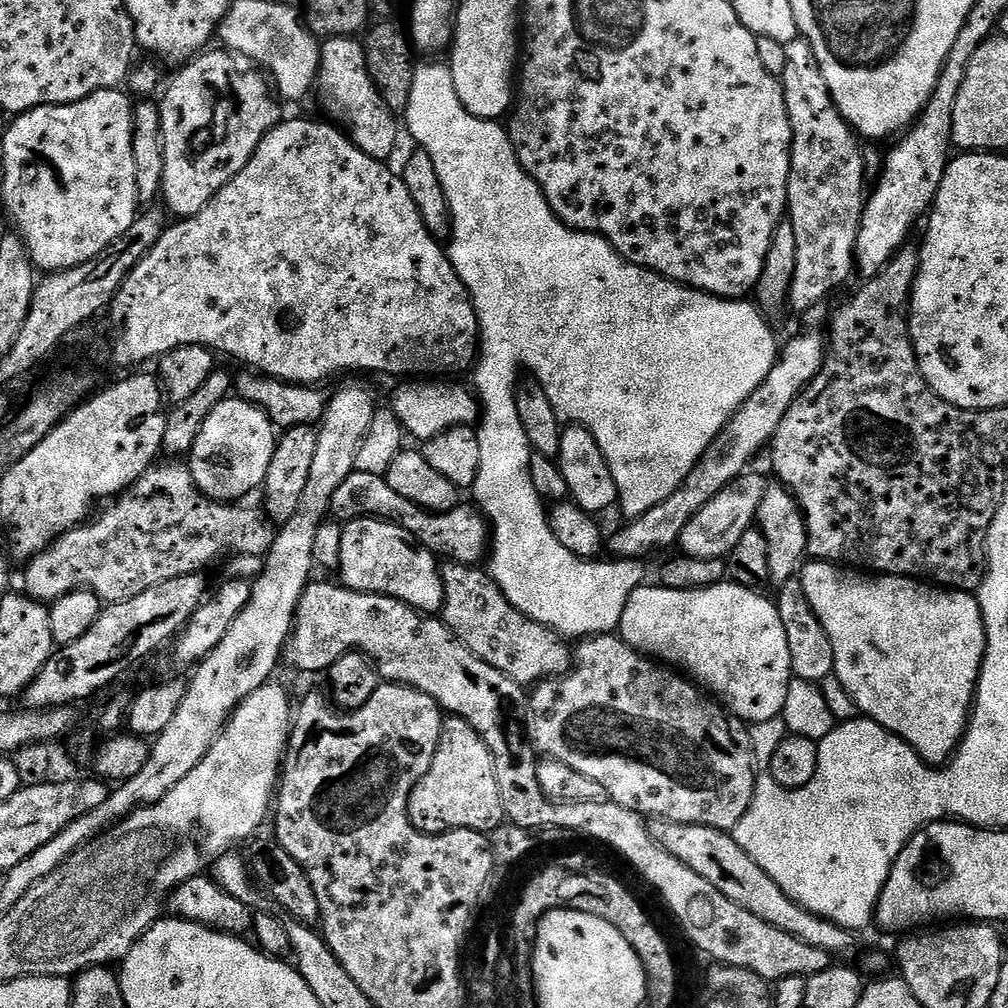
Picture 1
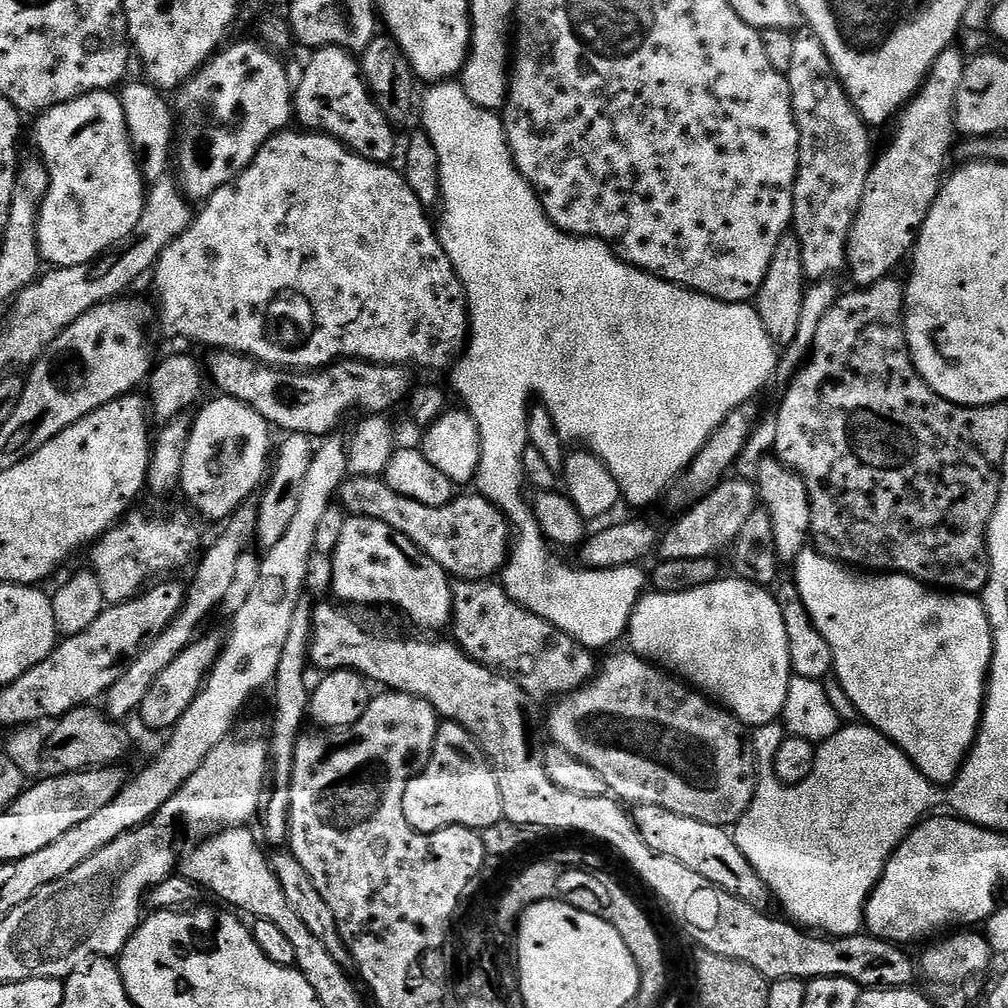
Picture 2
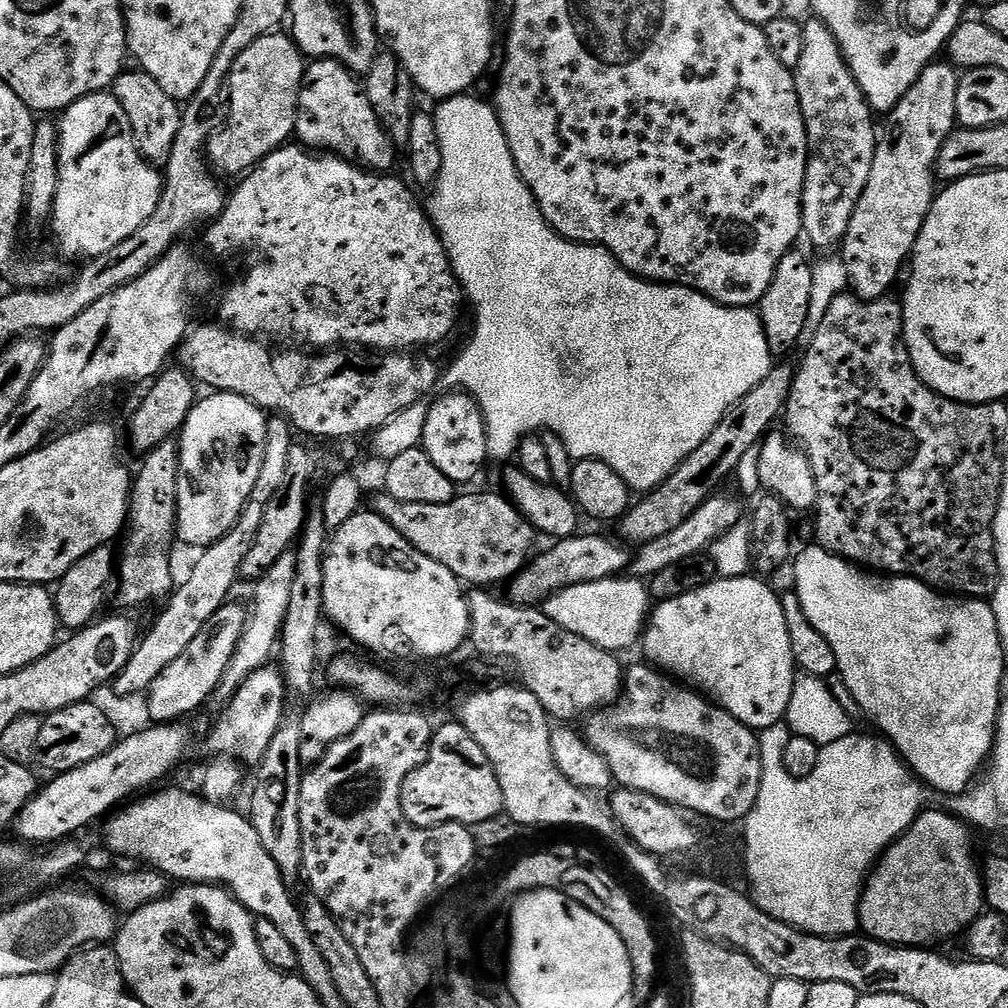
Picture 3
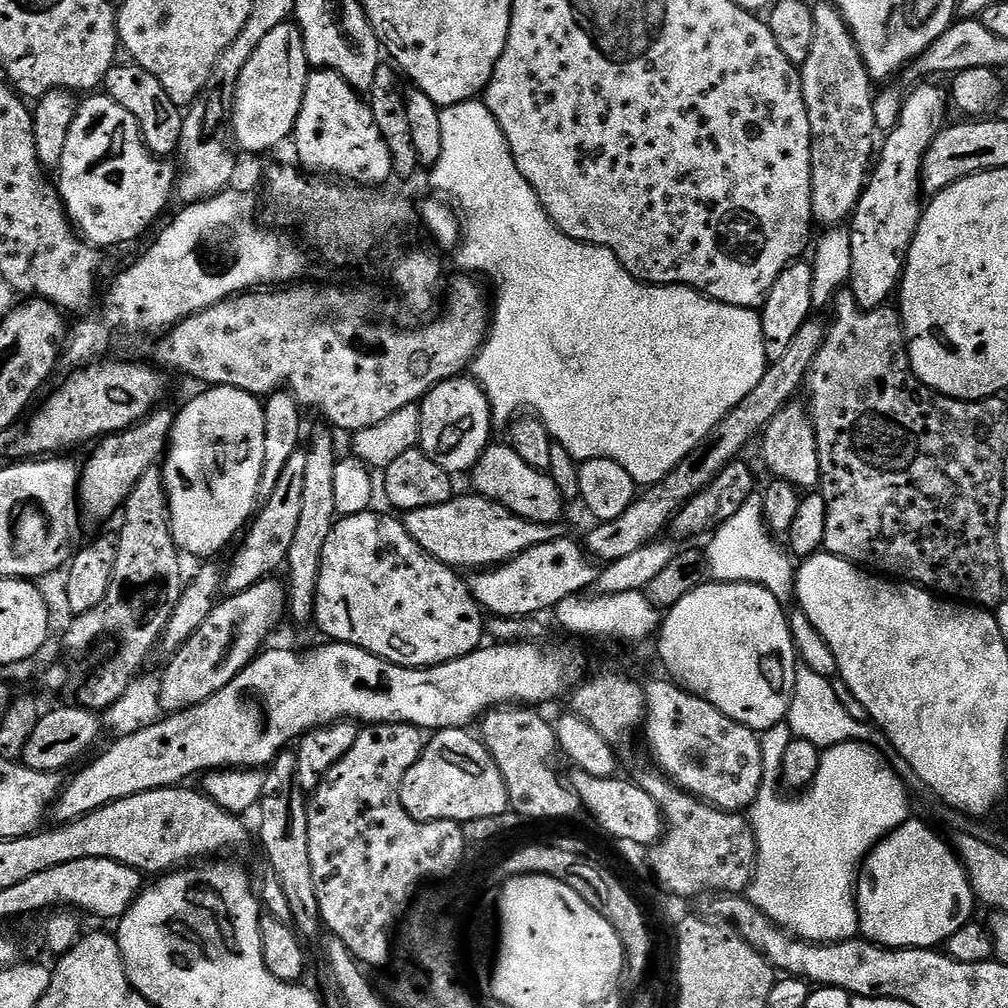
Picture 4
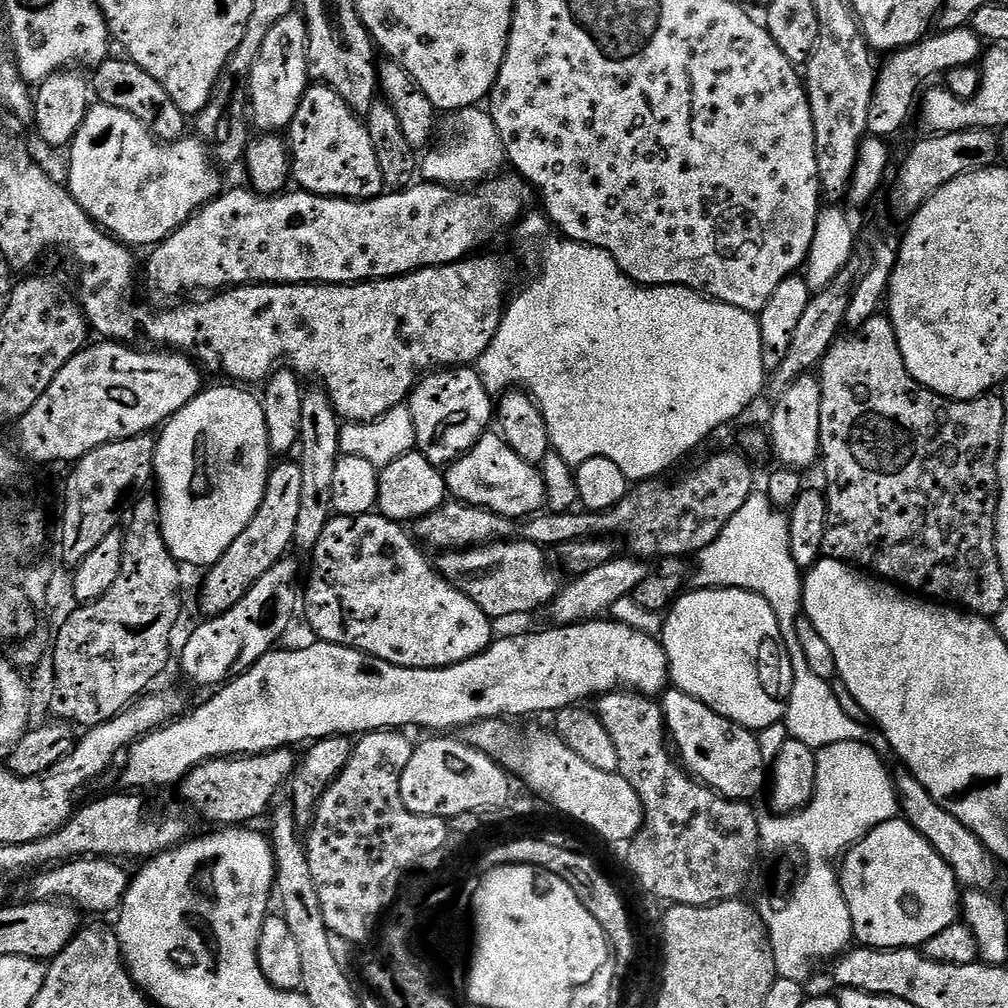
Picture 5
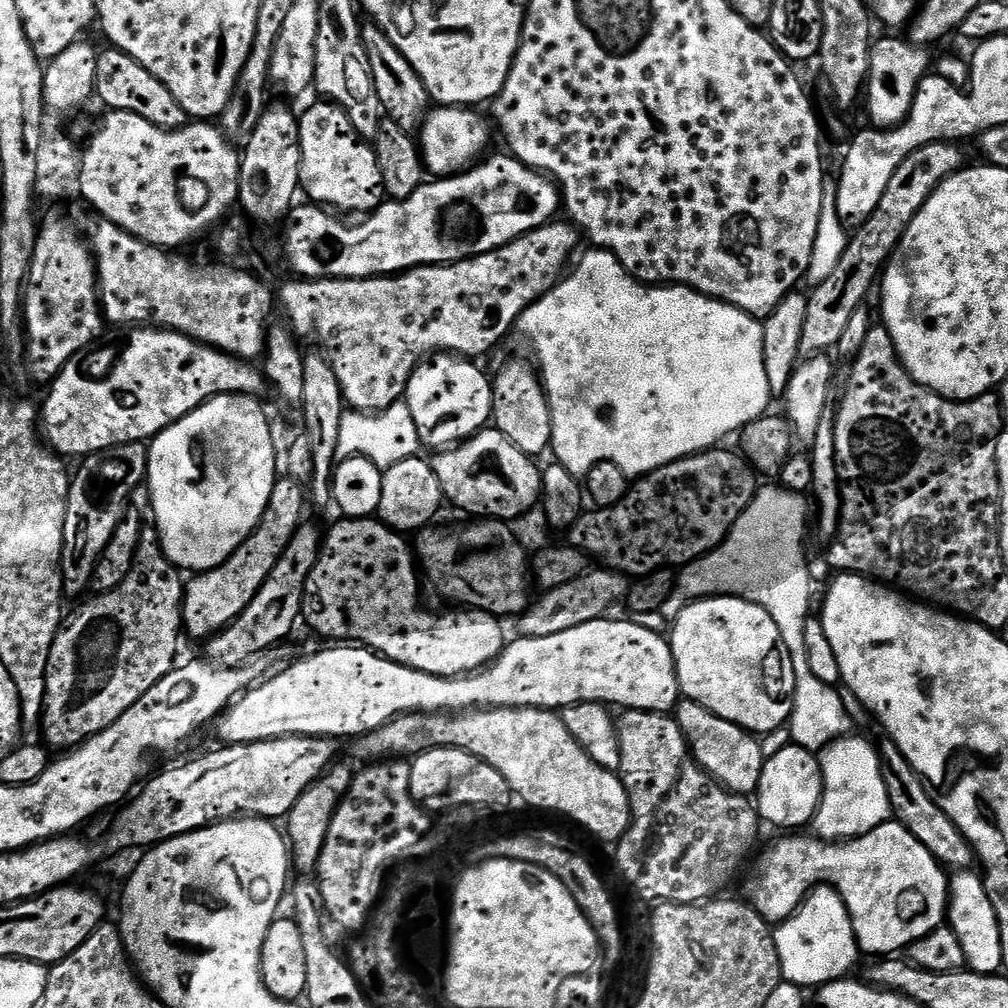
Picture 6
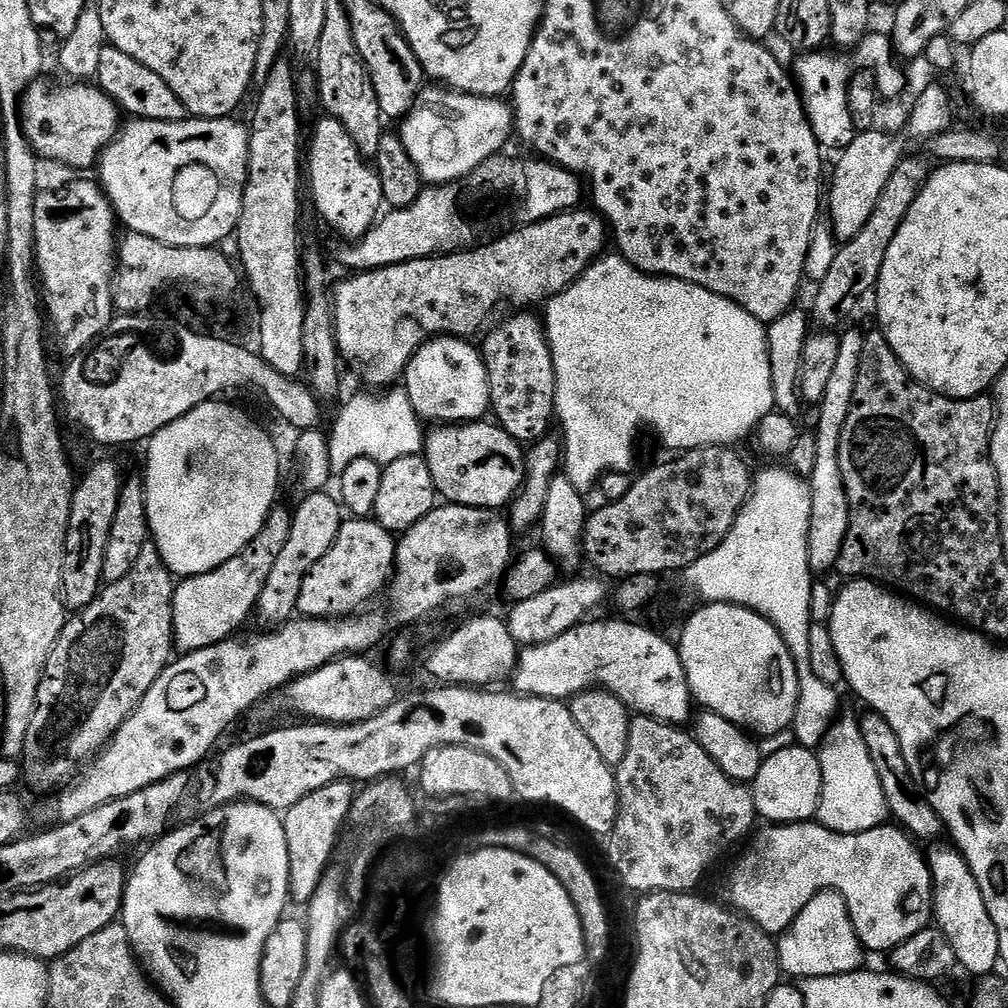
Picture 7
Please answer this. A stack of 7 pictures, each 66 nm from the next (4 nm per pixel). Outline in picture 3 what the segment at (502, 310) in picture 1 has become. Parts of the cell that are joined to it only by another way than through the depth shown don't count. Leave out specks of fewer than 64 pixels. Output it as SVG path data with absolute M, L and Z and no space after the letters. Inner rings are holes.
M472 95L450 97L439 101L435 105L437 108L434 108L438 142L442 146L442 170L434 185L436 197L427 201L426 211L440 239L444 241L444 249L461 289L476 307L476 333L465 346L464 353L445 370L444 376L442 372L438 380L439 387L444 387L444 390L459 389L476 401L476 405L484 412L488 450L493 461L504 460L511 452L513 455L525 436L545 428L564 439L566 450L572 455L573 461L601 460L610 466L610 470L619 474L624 485L633 493L647 494L659 486L682 460L698 450L702 442L706 442L706 434L710 434L710 430L722 422L726 410L730 410L738 398L750 394L750 390L754 390L754 386L758 386L758 382L762 382L762 378L766 378L774 366L774 357L766 342L759 315L752 308L730 308L727 304L719 304L709 296L695 292L693 288L641 280L634 273L627 272L604 248L594 244L578 244L575 240L559 236L546 222L531 190L524 185L495 107L488 100L479 100ZM633 576L600 579L564 588L548 597L542 605L542 611L558 622L558 626L586 638L586 642L594 642L594 646L602 646L607 652L617 654L623 653L623 648L632 648L635 644L637 647L641 643L651 608L647 585Z

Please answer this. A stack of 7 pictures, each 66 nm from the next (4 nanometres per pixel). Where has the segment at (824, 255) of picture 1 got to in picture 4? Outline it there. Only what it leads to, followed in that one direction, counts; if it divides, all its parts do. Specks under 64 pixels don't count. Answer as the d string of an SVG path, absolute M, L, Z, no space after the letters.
M831 2L811 5L812 17L814 18L814 40L810 42L810 54L806 57L806 62L799 65L800 81L802 82L802 98L806 102L806 118L810 118L810 206L812 207L812 218L817 225L824 224L825 229L843 225L851 217L852 211L856 209L858 198L864 193L864 186L868 183L870 169L874 164L874 153L878 148L878 136L876 140L876 104L872 101L872 87L874 81L868 74L868 68L864 65L862 54L852 37L852 31L846 26L842 14Z

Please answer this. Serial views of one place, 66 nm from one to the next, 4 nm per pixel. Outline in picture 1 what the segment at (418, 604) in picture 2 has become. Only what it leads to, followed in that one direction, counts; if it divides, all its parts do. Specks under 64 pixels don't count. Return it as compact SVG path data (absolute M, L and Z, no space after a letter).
M373 519L355 520L343 525L343 530L342 558L338 569L338 575L340 575L338 580L345 588L398 598L425 614L436 614L443 609L444 587L440 577L441 565L429 548L417 542L414 534L402 530L402 526L392 524L388 520Z

